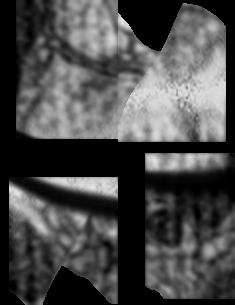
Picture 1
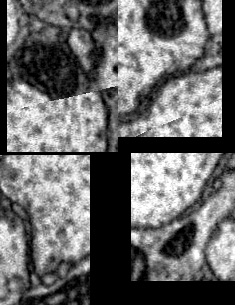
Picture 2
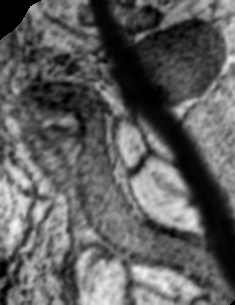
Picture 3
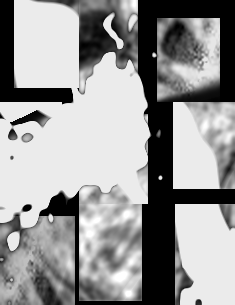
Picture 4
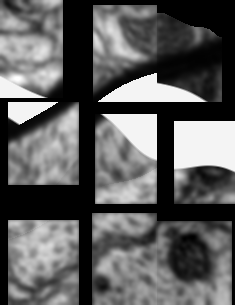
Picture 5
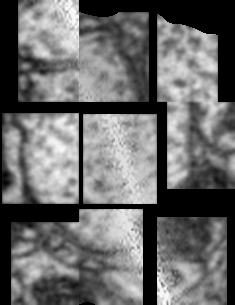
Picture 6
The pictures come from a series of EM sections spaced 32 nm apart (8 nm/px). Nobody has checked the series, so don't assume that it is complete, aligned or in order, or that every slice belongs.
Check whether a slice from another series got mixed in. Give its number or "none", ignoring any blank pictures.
3

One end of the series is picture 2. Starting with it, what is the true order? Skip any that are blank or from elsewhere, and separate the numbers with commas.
2, 4, 5, 6, 1

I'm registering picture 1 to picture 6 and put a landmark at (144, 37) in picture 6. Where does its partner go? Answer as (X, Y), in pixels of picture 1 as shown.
(193, 63)

